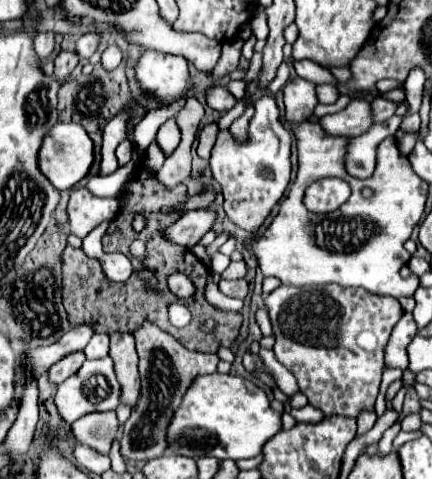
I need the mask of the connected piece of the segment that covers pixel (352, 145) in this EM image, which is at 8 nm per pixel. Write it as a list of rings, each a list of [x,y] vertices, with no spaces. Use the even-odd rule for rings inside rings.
[[[393,115],[391,119],[373,125],[367,133],[353,137],[349,141],[349,153],[347,153],[347,172],[355,177],[367,178],[373,174],[373,167],[375,167],[375,149],[377,145],[391,135],[397,133],[399,125],[401,125],[401,117]]]

